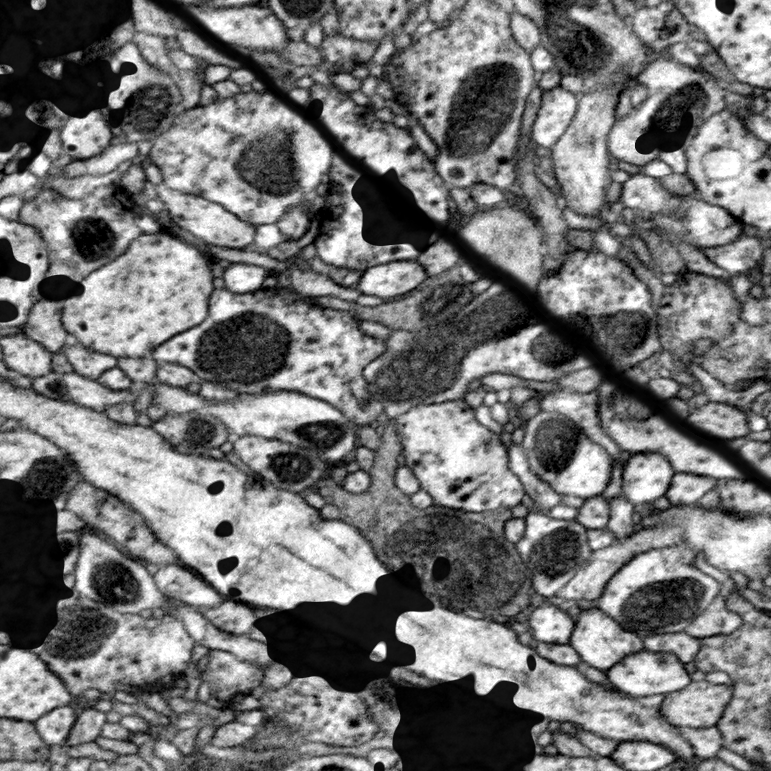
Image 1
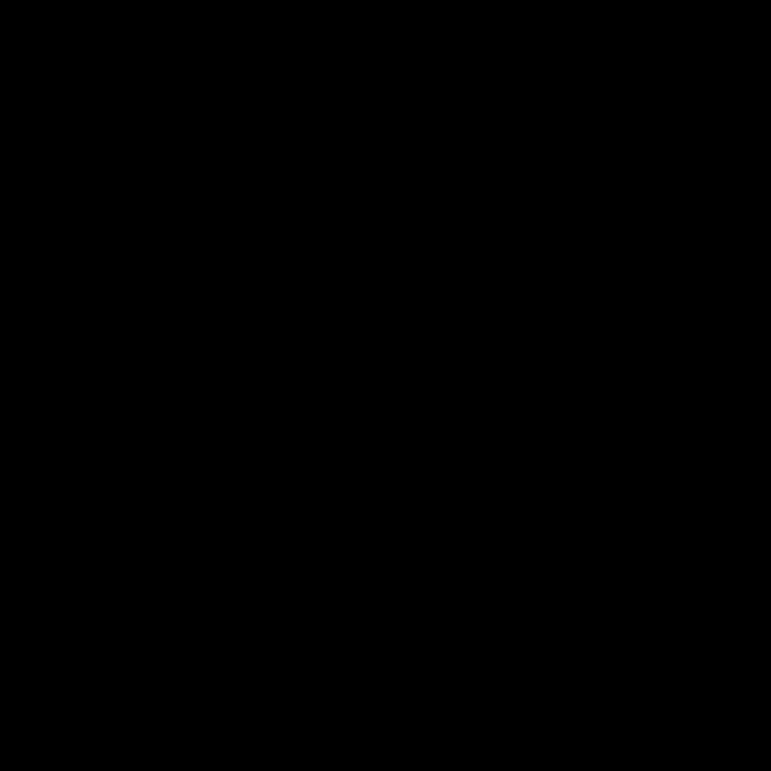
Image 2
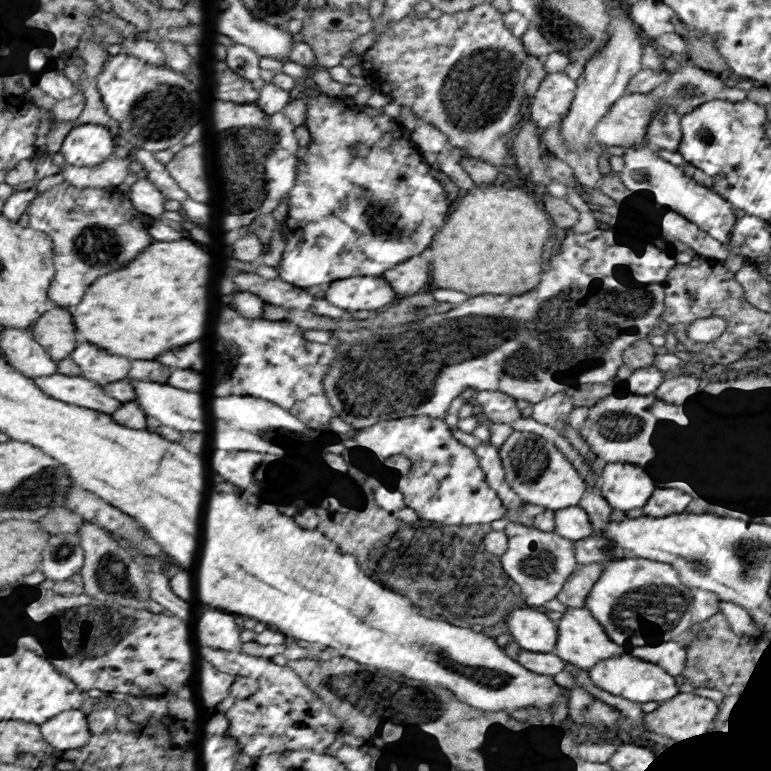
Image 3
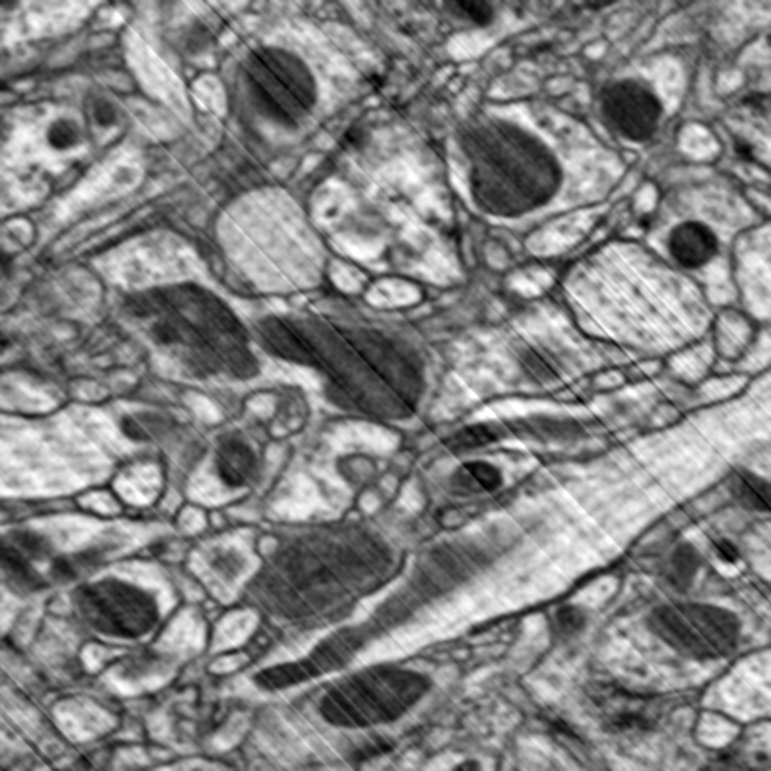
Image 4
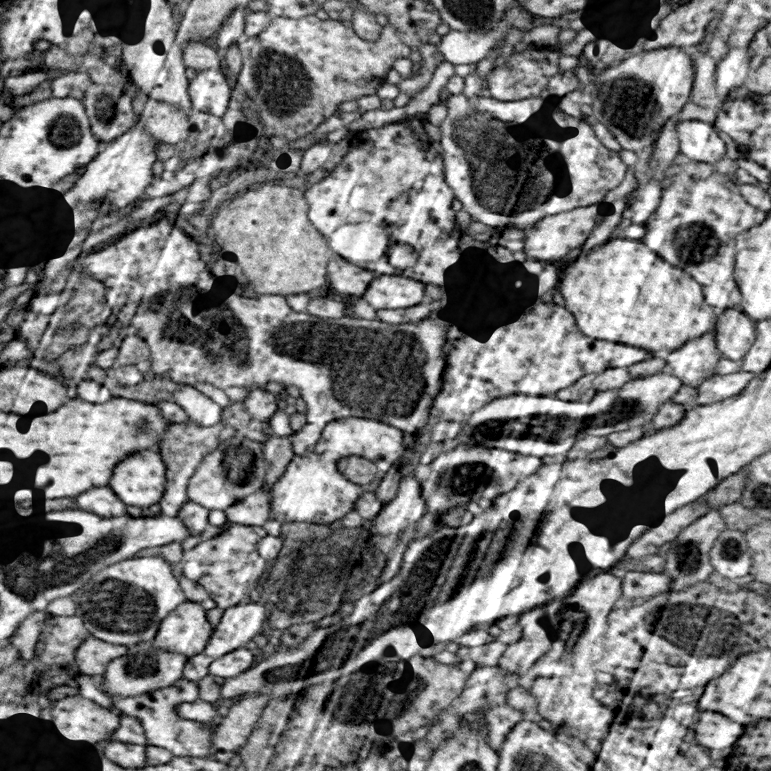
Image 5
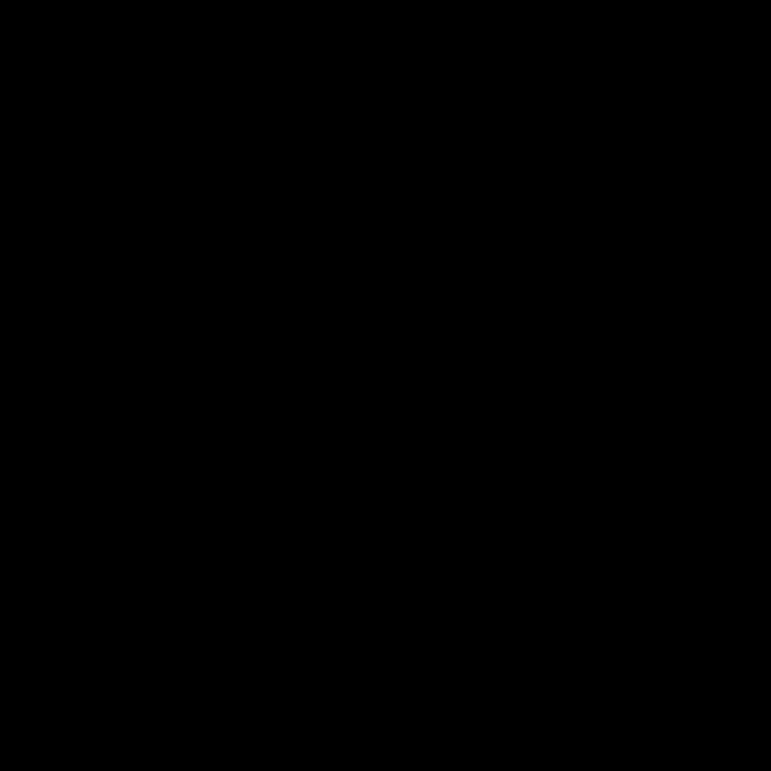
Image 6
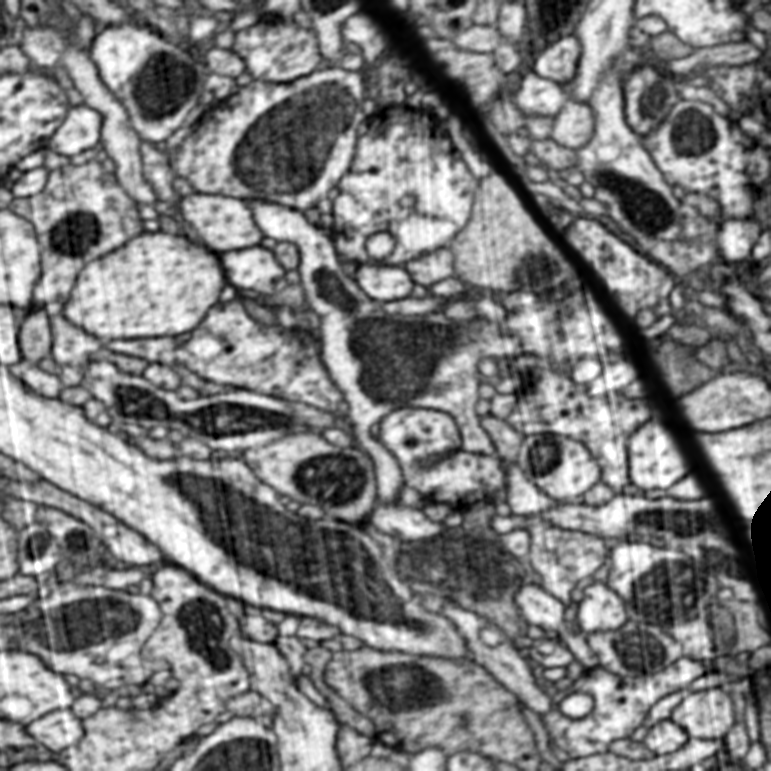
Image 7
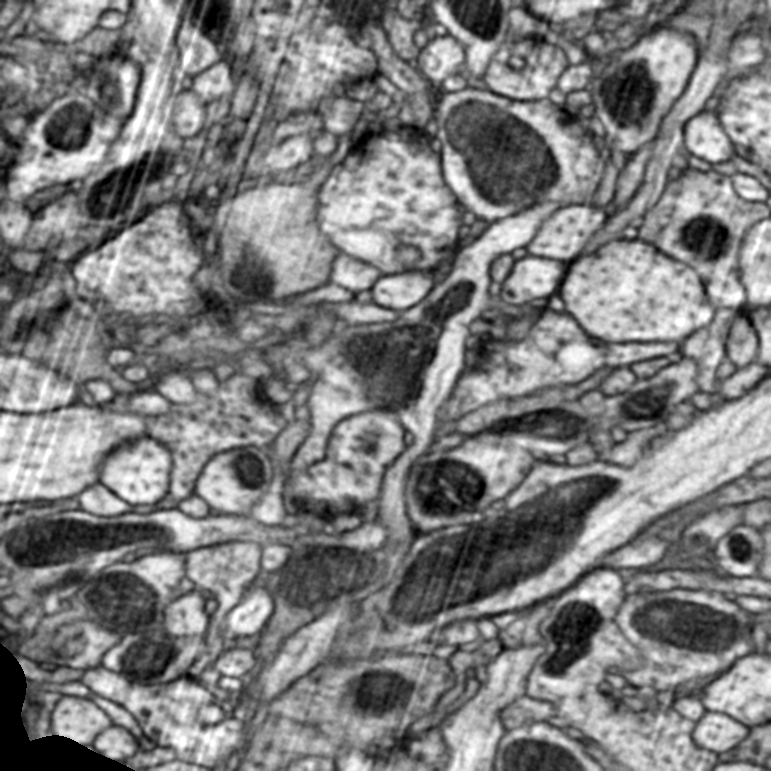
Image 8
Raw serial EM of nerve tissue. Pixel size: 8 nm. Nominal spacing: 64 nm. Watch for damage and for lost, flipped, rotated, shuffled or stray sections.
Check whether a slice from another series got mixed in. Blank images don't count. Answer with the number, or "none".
none

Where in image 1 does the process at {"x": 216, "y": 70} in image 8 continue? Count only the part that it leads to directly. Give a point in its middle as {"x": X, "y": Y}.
{"x": 558, "y": 107}

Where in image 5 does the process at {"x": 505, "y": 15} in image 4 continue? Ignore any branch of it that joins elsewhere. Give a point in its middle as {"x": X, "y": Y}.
{"x": 460, "y": 48}

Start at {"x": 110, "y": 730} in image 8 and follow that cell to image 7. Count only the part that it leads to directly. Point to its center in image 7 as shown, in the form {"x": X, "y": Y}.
{"x": 663, "y": 737}

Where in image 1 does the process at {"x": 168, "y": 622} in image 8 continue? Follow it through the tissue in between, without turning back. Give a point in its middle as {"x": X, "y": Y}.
{"x": 600, "y": 640}

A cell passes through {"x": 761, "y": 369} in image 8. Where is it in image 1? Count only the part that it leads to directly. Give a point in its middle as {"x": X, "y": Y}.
{"x": 74, "y": 387}

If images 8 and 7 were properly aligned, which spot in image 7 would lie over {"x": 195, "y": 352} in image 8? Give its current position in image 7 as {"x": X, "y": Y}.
{"x": 599, "y": 337}

